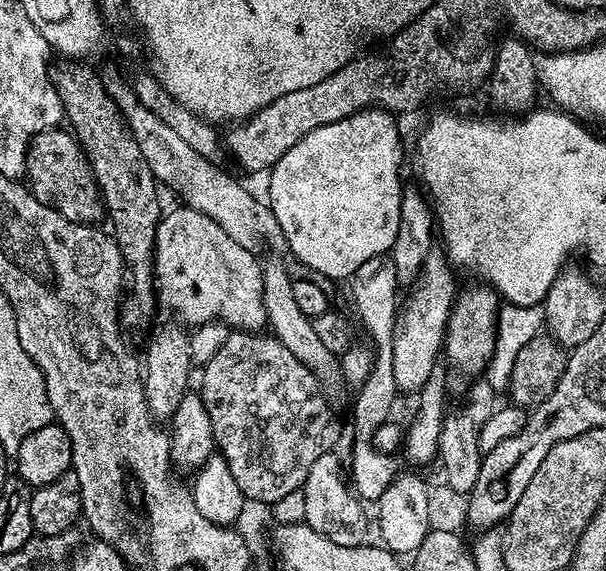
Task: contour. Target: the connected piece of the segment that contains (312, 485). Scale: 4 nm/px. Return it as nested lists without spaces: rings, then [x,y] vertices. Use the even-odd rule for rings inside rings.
[[[336,451],[324,452],[311,466],[310,473],[301,487],[302,519],[321,537],[331,539],[331,542],[338,543],[339,546],[356,546],[368,539],[367,516],[362,508],[364,505],[348,486],[344,473],[343,476],[341,474],[341,462],[337,455]]]

